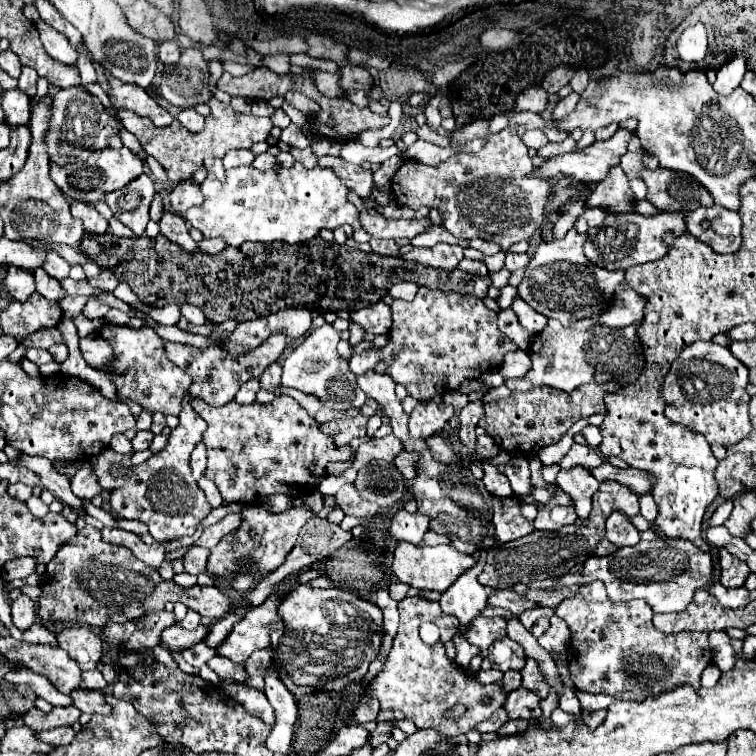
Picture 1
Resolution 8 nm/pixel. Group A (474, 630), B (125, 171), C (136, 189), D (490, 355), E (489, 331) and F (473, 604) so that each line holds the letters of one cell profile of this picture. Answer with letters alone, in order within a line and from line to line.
A
B
C
D E
F

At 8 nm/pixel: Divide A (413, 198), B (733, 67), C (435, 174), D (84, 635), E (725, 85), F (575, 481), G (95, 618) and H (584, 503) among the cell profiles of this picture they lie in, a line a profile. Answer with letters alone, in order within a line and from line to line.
A C
B E
D
F H
G

